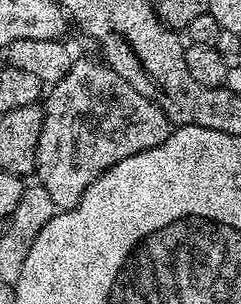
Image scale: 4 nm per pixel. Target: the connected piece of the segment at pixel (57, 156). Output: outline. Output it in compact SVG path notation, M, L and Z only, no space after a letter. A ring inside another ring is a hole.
M74 59L66 76L48 89L43 109L35 180L42 184L47 194L51 194L51 202L55 202L59 210L74 208L99 174L109 172L115 162L123 162L123 158L131 158L131 154L143 154L143 150L158 148L171 131L170 122L156 100L148 100L115 69L93 60Z

